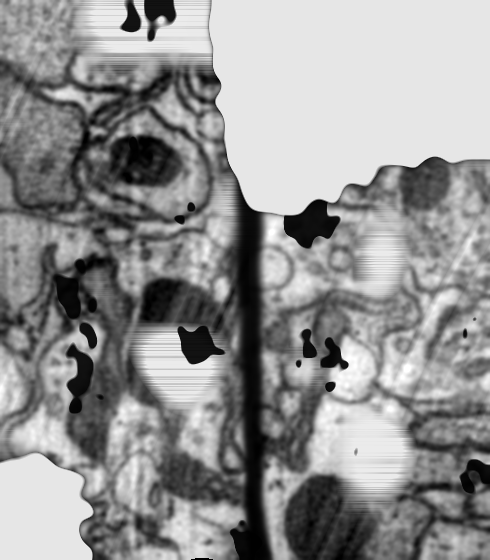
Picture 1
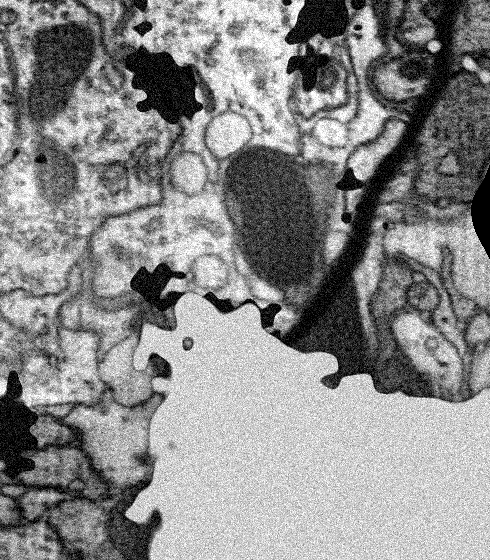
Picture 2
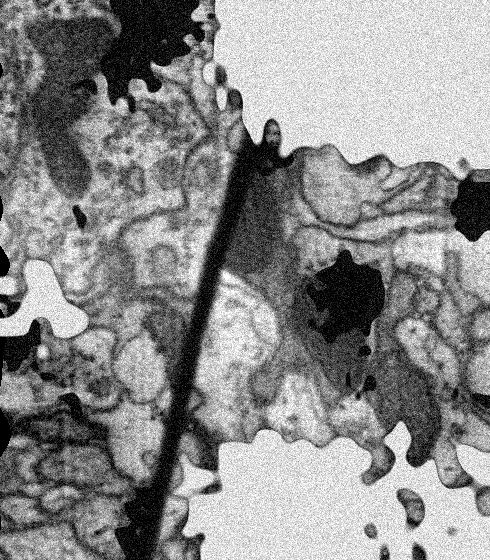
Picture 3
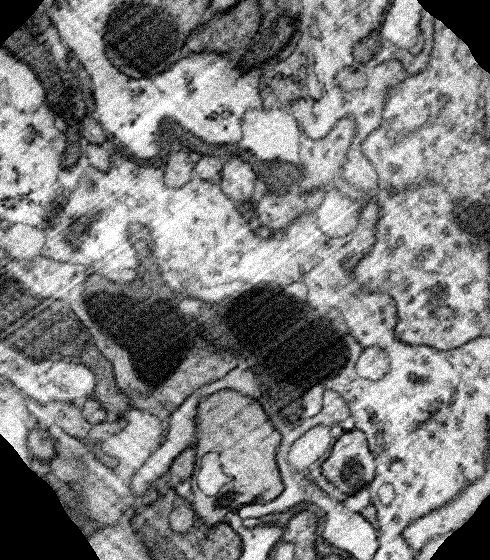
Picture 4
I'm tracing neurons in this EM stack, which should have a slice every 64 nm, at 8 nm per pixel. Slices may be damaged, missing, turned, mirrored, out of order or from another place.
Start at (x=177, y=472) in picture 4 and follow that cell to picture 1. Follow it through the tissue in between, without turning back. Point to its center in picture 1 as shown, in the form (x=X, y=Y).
(x=110, y=205)

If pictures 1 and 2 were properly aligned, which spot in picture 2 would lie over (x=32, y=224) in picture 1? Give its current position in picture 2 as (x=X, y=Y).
(x=460, y=219)

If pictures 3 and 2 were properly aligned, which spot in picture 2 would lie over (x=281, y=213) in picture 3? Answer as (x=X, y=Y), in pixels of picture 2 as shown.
(x=330, y=230)

